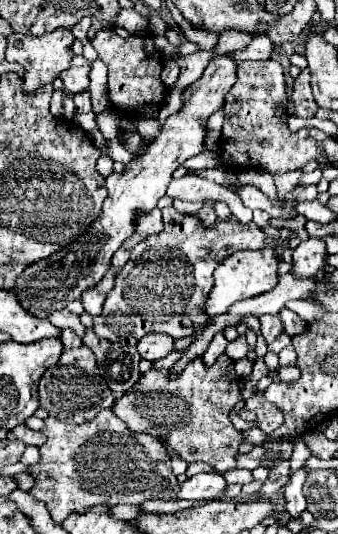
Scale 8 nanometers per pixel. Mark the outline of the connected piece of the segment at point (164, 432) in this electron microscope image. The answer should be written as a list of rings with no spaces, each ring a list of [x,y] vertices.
[[[221,355],[211,367],[205,367],[201,359],[195,359],[185,367],[181,379],[165,379],[165,371],[151,369],[137,383],[135,391],[125,393],[115,405],[113,413],[127,423],[131,431],[149,433],[157,439],[165,439],[165,449],[175,451],[187,463],[203,461],[215,471],[225,473],[235,469],[235,455],[243,441],[243,433],[237,431],[229,419],[229,411],[241,401],[239,377],[235,375],[233,361]]]

